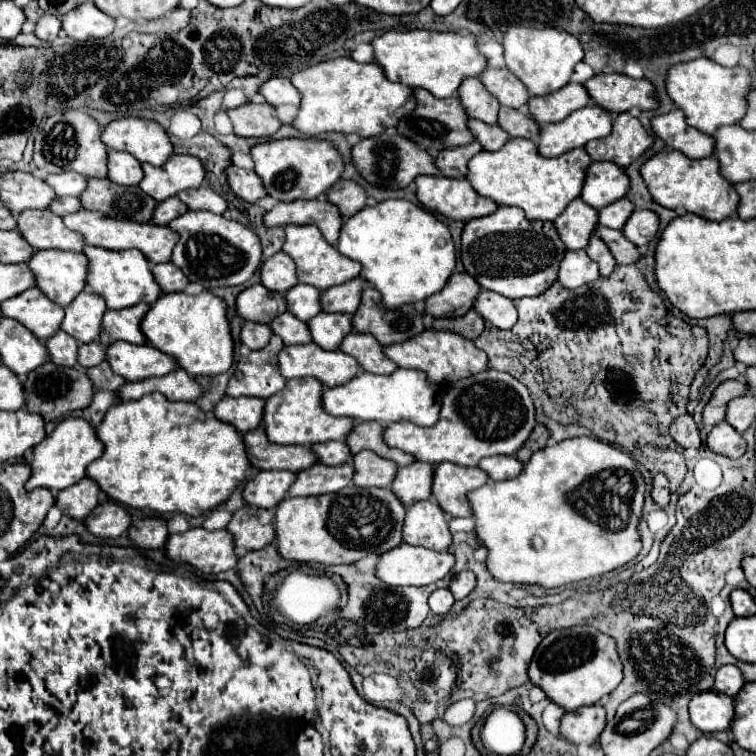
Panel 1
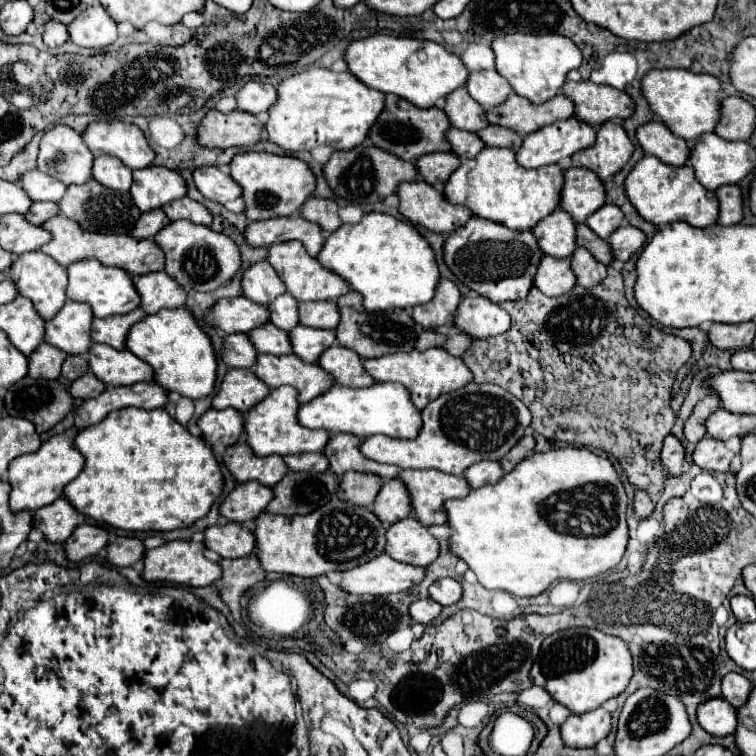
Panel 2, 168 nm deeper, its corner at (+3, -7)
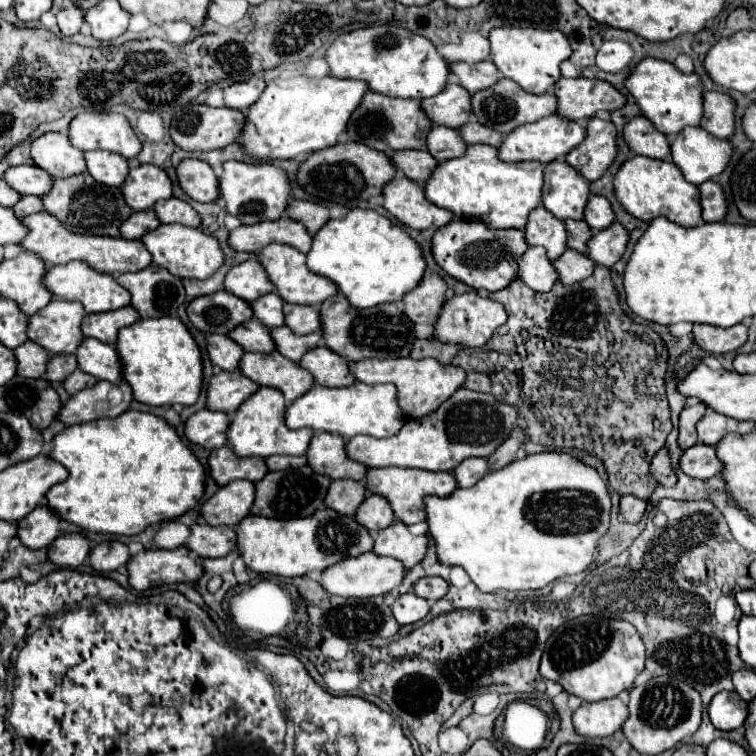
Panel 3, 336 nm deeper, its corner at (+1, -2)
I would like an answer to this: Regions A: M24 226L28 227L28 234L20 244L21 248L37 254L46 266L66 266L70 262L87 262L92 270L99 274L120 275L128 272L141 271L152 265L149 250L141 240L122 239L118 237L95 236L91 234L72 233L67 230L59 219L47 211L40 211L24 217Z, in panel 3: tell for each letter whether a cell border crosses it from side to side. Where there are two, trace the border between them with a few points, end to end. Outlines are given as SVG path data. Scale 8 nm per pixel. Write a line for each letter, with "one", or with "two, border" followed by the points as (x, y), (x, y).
A: one

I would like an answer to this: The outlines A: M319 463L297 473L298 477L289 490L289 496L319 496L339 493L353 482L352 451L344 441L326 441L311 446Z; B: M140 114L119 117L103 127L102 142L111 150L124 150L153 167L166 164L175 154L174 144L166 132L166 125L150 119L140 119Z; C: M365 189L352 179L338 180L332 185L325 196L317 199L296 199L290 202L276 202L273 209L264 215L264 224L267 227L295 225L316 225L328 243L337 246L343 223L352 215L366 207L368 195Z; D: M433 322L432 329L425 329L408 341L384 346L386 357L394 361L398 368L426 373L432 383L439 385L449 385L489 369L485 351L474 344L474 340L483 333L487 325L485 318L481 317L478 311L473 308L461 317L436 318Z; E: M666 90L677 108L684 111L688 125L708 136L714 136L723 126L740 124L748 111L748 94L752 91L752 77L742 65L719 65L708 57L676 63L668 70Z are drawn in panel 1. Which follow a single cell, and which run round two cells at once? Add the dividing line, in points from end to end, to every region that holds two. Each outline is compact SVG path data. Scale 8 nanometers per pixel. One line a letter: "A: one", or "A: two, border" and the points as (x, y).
A: two, border (319, 462), (330, 465), (350, 462)
B: one
C: two, border (325, 195), (335, 205), (344, 220)
D: two, border (432, 328), (458, 332), (473, 340)
E: one

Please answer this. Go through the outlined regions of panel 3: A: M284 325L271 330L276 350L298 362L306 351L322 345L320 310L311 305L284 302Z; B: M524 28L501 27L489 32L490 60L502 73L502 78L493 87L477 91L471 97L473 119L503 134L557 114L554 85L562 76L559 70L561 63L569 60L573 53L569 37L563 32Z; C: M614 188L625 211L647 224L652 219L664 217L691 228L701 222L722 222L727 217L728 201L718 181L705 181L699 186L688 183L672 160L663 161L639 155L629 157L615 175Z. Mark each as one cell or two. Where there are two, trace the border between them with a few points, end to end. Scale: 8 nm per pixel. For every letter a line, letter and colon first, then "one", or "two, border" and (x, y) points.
A: two, border (284, 324), (299, 334), (310, 333), (314, 330), (320, 331)
B: two, border (502, 78), (511, 78), (524, 90), (533, 94), (552, 92)
C: two, border (699, 186), (700, 204), (702, 221)

